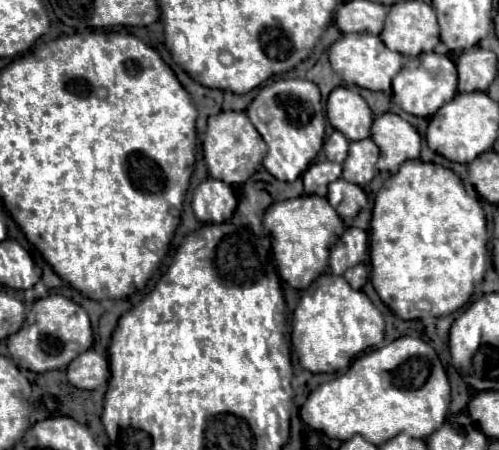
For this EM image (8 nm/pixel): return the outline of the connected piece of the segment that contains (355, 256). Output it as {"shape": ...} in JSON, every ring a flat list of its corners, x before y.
{"shape":[[356,227,346,229,330,253,332,275,342,275,346,269,358,265,364,259,366,251,368,251,368,233]]}

